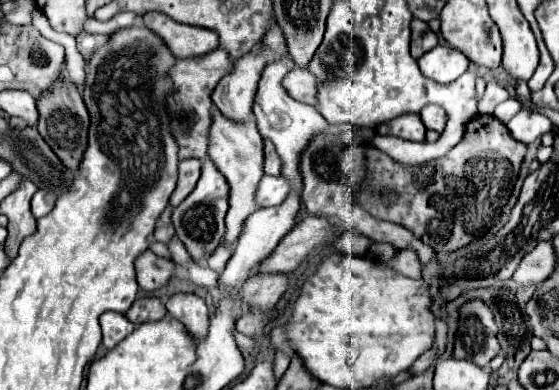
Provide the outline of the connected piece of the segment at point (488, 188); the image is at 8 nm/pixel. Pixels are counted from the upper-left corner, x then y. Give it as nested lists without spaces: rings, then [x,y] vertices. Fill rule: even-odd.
[[[478,114],[474,120],[470,120],[470,124],[466,124],[466,134],[462,142],[458,142],[446,156],[432,160],[428,164],[406,166],[406,164],[392,160],[384,152],[370,148],[366,152],[366,164],[370,170],[368,184],[372,188],[372,194],[366,200],[360,198],[360,202],[372,216],[408,228],[416,238],[426,242],[432,250],[450,252],[480,238],[498,220],[502,206],[510,198],[524,154],[526,154],[526,146],[514,140],[508,128],[500,120],[496,120],[494,116]]]

